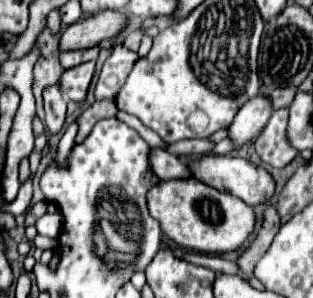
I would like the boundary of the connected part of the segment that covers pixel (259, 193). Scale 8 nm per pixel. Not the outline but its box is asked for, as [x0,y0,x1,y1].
[188,154,274,206]

